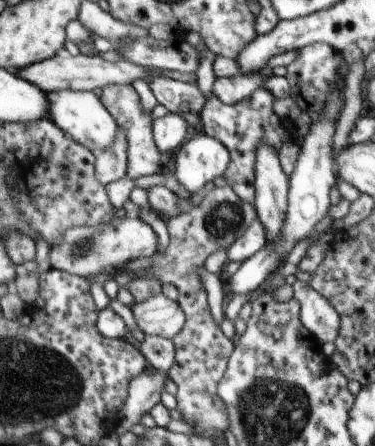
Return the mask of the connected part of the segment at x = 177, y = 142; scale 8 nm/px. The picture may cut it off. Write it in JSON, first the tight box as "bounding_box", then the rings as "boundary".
{"bounding_box":[152,112,189,156],"boundary":[[[172,112],[154,119],[152,123],[153,141],[162,153],[173,156],[189,138],[188,125],[184,119]]]}

